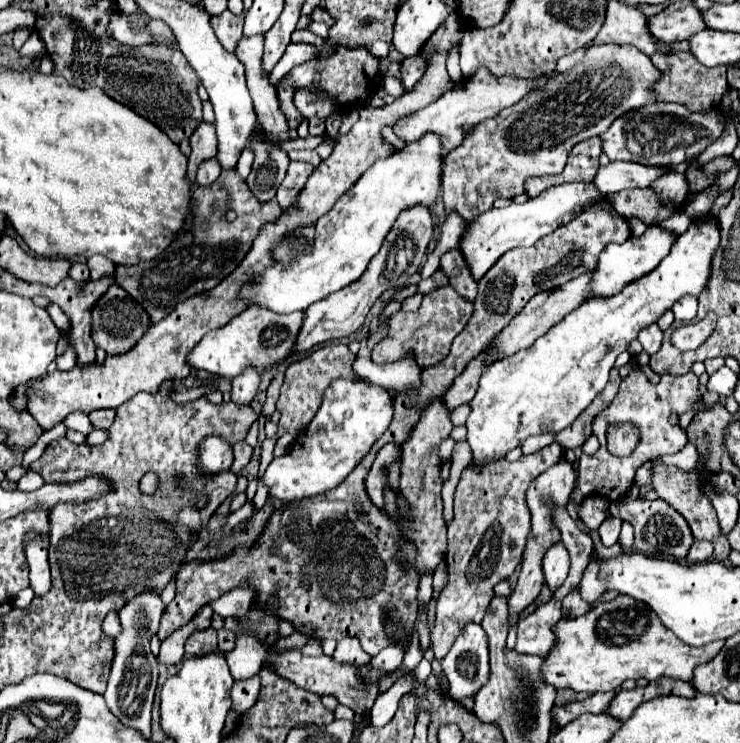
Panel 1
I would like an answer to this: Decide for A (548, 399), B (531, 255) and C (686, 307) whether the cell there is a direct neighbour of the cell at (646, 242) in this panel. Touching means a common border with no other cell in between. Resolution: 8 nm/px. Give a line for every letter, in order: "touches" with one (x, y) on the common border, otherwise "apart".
A: touches (639, 276)
B: touches (609, 244)
C: apart

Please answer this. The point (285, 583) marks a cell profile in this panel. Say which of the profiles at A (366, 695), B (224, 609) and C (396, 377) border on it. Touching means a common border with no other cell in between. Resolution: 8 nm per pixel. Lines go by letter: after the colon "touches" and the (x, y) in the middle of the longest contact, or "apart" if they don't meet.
A: touches (315, 637)
B: touches (239, 586)
C: touches (400, 395)

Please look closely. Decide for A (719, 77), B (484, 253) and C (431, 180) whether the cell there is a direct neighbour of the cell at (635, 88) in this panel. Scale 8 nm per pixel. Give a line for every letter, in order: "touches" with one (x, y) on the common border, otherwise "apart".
A: touches (659, 80)
B: touches (480, 215)
C: touches (442, 168)

